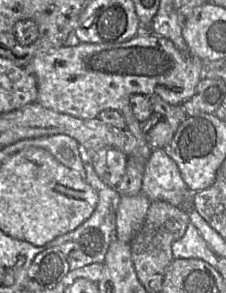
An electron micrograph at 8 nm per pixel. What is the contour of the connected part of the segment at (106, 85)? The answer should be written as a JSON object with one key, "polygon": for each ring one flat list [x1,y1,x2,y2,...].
{"polygon":[[140,33,123,42,64,45,37,55,26,67,37,79,40,105,81,119,98,118,101,111,114,109,123,115,126,128,138,140,145,140,142,123,132,114,130,96,157,94,167,103,181,104,194,95,202,63,179,51,166,37]]}

